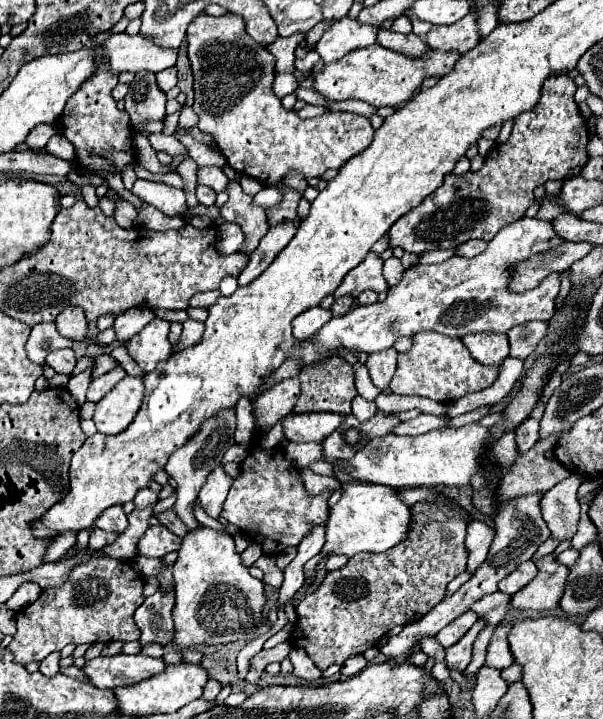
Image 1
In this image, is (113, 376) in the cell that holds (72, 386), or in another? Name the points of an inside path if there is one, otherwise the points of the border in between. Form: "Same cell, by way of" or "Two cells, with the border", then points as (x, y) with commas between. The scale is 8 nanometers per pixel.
Two cells, with the border (86, 403), (86, 392), (88, 392), (90, 382), (92, 382), (93, 379)

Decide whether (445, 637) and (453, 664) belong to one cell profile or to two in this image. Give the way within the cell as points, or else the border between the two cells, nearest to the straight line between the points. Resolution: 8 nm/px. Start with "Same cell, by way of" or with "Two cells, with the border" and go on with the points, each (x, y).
Two cells, with the border (445, 649), (456, 644), (478, 620)

